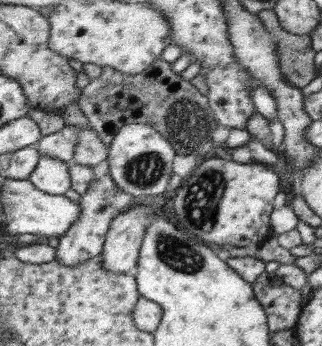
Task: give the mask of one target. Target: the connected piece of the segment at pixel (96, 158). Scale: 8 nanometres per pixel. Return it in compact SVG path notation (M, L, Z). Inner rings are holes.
M71 125L71 127L80 132L80 141L73 162L95 169L98 166L105 166L108 162L109 149L102 142L99 134L93 128L84 129L80 125Z

